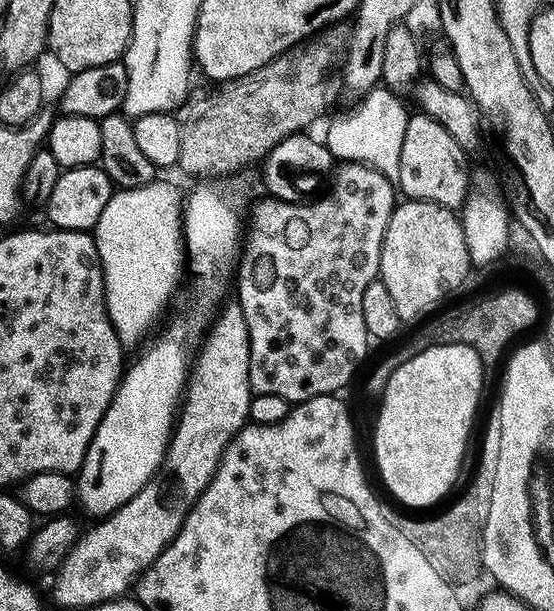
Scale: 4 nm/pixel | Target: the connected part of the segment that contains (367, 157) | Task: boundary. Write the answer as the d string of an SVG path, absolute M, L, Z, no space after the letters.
M375 85L361 96L355 107L347 109L330 123L324 142L335 160L347 163L363 163L376 169L391 181L400 173L400 149L404 149L404 129L408 129L410 115L403 100L385 85Z

